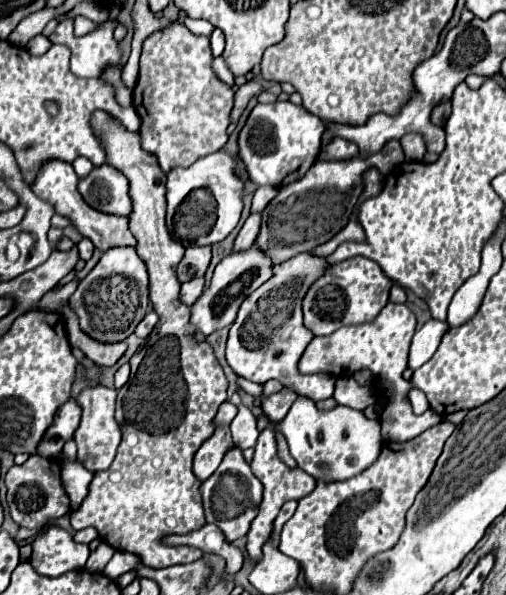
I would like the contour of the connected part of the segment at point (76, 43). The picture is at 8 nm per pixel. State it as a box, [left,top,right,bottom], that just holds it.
[48,20,120,78]

